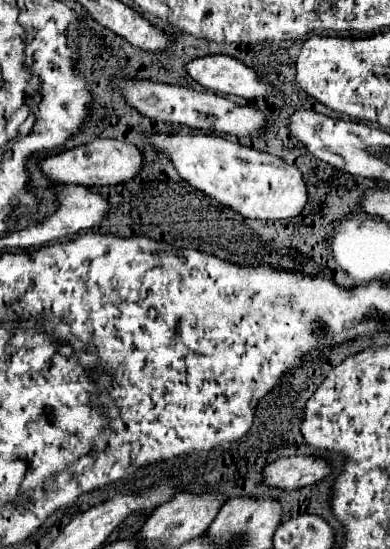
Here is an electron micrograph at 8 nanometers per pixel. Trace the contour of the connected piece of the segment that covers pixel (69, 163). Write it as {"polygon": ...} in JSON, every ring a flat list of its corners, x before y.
{"polygon":[[93,140,83,146,75,146,71,150,51,154,39,160,39,170,57,184,81,184,81,186,103,186,103,184,119,184,131,180,141,166,141,152,125,144,123,140]]}

